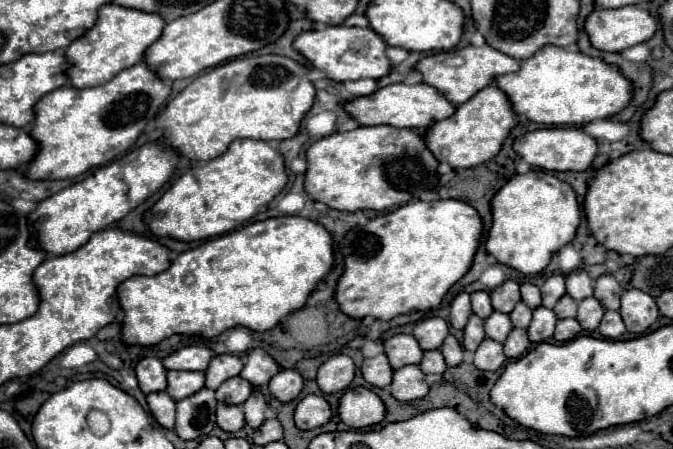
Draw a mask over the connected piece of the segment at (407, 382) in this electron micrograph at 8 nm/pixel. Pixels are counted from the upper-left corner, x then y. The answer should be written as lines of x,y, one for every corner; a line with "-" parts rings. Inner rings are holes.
403,366
401,370
393,372
393,382
391,382
393,398
401,402
409,402
409,400
423,398
427,392
429,392
429,386
419,366

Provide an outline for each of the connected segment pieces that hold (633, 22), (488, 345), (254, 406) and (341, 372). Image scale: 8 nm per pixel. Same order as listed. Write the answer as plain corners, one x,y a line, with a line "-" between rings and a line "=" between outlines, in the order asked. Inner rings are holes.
623,6
615,10
595,8
585,20
585,32
595,48
621,52
653,38
657,32
657,20
641,6
=
485,338
481,346
475,350
475,366
479,370
499,370
505,364
505,354
503,346
491,338
=
253,390
253,394
243,402
243,412
245,412
245,422
251,428
259,428
265,420
265,410
267,410
267,400
261,394
261,390
=
335,354
325,360
317,372
317,384
325,394
345,390
355,376
355,364
345,354

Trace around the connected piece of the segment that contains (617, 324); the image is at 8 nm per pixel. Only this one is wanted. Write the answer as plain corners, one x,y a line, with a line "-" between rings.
605,312
605,314
603,314
603,320
601,320
601,324
599,324
599,332
601,332
601,336
605,336
605,338
617,340
617,338
625,332
625,324
623,324
619,312

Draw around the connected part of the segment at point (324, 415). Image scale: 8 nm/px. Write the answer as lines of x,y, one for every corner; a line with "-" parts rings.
307,394
295,406
295,426
299,430
313,430
329,422
329,418
331,418
331,408
323,396

